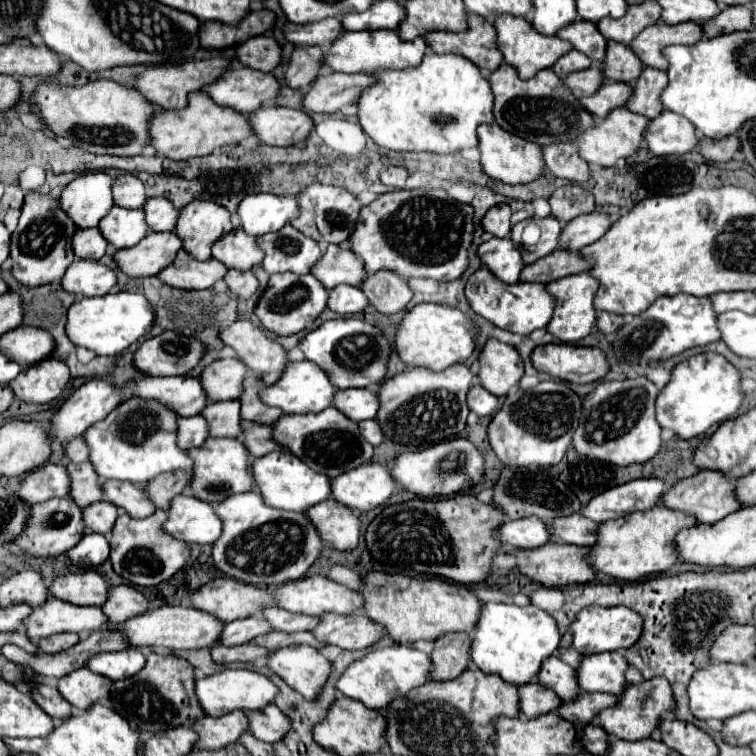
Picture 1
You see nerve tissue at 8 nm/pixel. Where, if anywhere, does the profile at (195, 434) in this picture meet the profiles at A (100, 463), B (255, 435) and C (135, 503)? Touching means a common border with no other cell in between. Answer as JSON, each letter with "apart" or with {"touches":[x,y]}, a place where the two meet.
{"A":{"touches":[177,436]},"B":"apart","C":"apart"}

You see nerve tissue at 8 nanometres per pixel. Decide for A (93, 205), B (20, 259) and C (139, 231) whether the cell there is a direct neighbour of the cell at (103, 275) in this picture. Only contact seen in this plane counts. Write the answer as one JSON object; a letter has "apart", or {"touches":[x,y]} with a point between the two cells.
{"A":"apart","B":{"touches":[67,269]},"C":"apart"}

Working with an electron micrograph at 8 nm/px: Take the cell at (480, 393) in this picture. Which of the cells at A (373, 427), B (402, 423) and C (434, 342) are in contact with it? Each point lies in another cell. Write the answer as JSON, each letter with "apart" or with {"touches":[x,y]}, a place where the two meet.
{"A":"apart","B":{"touches":[467,399]},"C":"apart"}

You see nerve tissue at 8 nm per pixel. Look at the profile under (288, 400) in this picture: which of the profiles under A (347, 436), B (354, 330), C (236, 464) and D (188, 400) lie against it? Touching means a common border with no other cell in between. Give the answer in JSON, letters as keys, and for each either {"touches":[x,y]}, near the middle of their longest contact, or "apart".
{"A":{"touches":[310,412]},"B":{"touches":[323,371]},"C":"apart","D":"apart"}

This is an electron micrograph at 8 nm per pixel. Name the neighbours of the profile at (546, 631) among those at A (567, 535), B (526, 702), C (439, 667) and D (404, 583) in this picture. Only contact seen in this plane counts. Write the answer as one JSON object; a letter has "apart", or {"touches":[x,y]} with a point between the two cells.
{"A":"apart","B":{"touches":[525,681]},"C":{"touches":[469,648]},"D":{"touches":[477,618]}}

